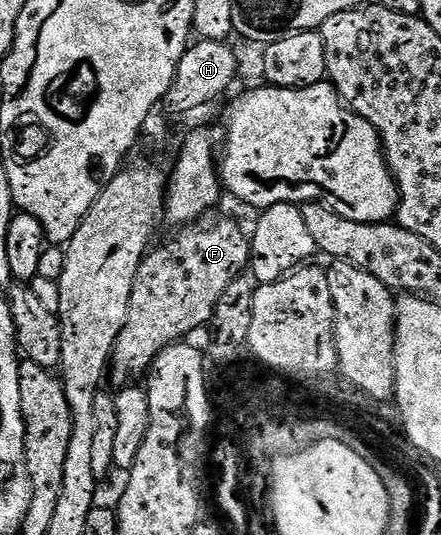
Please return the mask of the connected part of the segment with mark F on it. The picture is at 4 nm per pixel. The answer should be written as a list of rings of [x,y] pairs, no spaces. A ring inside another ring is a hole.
[[[237,218],[202,226],[183,226],[179,235],[172,236],[163,247],[155,246],[142,260],[132,285],[128,321],[114,346],[112,379],[114,375],[116,382],[129,384],[133,375],[145,376],[165,347],[185,340],[205,323],[207,326],[228,285],[249,268],[252,239],[242,232]]]

